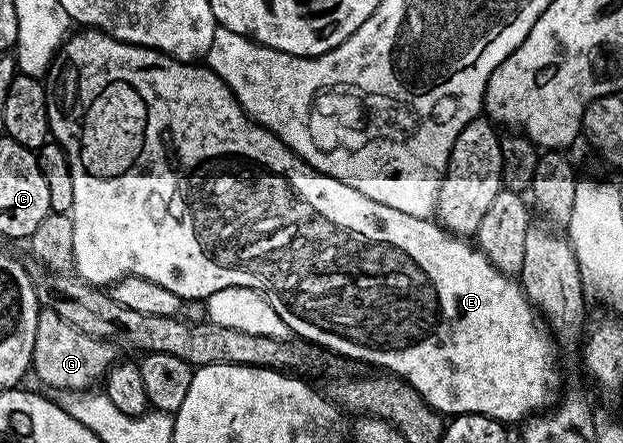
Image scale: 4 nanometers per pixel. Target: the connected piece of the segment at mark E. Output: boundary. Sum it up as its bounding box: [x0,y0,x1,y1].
[47,28,559,424]

